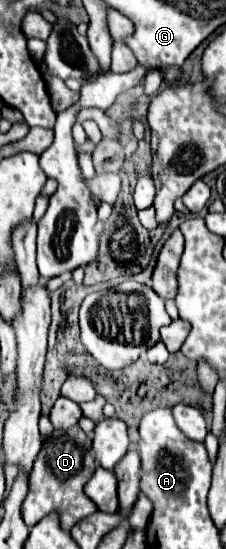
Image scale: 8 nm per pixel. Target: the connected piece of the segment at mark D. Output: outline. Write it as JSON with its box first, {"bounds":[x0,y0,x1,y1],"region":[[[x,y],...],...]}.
{"bounds":[24,432,98,530],"region":[[[82,432],[66,434],[56,440],[54,438],[44,440],[42,450],[40,450],[40,454],[34,462],[32,474],[30,474],[30,494],[24,500],[26,526],[32,528],[44,516],[58,510],[62,528],[70,530],[82,518],[98,512],[96,504],[84,494],[84,484],[90,480],[94,470],[96,470],[96,462],[94,462],[94,454],[92,454],[92,442]]]}

